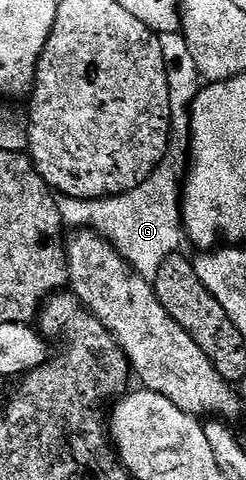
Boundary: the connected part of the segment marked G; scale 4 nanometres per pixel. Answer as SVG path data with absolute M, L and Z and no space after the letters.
M181 32L161 34L158 42L164 55L170 92L170 147L166 156L144 183L119 197L100 197L96 201L81 201L78 197L57 198L63 226L74 231L98 233L148 282L153 282L164 259L179 252L183 248L182 241L184 245L182 187L188 172L188 154L192 149L190 111L200 88L198 68Z

